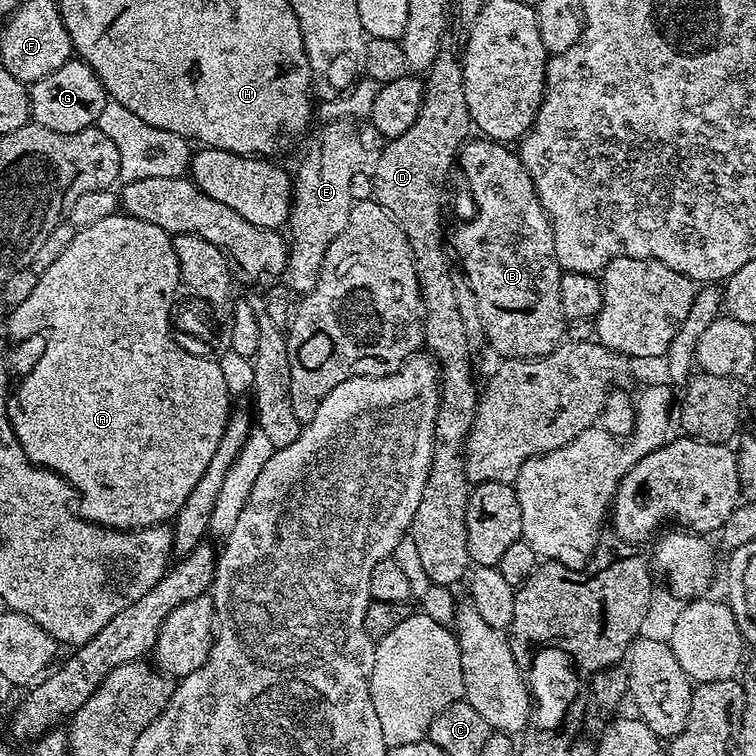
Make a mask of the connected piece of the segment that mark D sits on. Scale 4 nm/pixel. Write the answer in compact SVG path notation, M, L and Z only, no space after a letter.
M459 59L449 64L437 63L428 69L423 77L424 101L418 110L418 118L414 118L414 126L406 130L398 138L387 141L376 160L376 169L372 172L371 199L380 204L398 222L398 230L406 234L406 242L410 242L410 254L414 258L414 274L418 278L418 290L424 307L424 343L436 367L440 369L440 401L438 414L434 422L434 446L430 474L426 478L426 486L422 486L422 499L418 502L418 510L414 510L410 537L419 551L420 561L431 582L441 586L455 586L460 579L465 579L470 568L468 551L466 550L466 506L470 481L464 470L464 443L472 429L474 414L478 403L478 384L472 381L472 347L473 341L466 334L466 325L458 311L458 302L454 295L452 272L448 268L446 251L446 232L440 221L440 195L444 192L444 183L448 180L448 171L454 168L458 153L469 139L470 121L466 106L466 90L464 89L464 69Z

